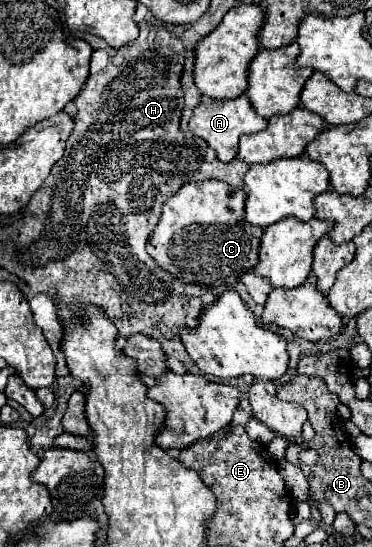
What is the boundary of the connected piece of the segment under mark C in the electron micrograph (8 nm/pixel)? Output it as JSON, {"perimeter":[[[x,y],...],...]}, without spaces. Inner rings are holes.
{"perimeter":[[[198,181],[182,185],[162,209],[162,217],[148,237],[150,257],[178,281],[192,281],[192,265],[202,267],[202,285],[216,285],[210,289],[214,297],[238,283],[238,277],[250,271],[258,261],[258,247],[262,229],[244,219],[246,193],[238,187],[230,187],[224,181]],[[210,233],[210,239],[208,235]],[[192,263],[192,265],[190,265]],[[210,273],[210,275],[208,275]]]}

